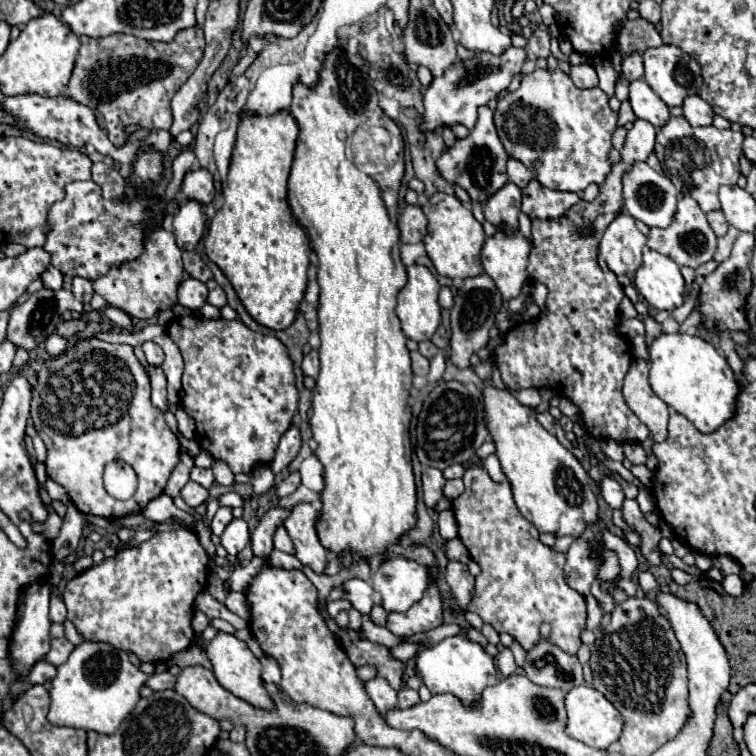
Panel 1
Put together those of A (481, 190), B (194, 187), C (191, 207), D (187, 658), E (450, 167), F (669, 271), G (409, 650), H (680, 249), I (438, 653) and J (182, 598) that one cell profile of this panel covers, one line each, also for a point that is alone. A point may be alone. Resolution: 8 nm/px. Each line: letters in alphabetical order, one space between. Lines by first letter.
A E
B
C
D
F
G
H
I
J

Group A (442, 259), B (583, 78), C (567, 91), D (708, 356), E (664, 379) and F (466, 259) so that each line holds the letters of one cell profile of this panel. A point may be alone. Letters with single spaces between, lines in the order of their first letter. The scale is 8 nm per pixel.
A F
B
C
D E

